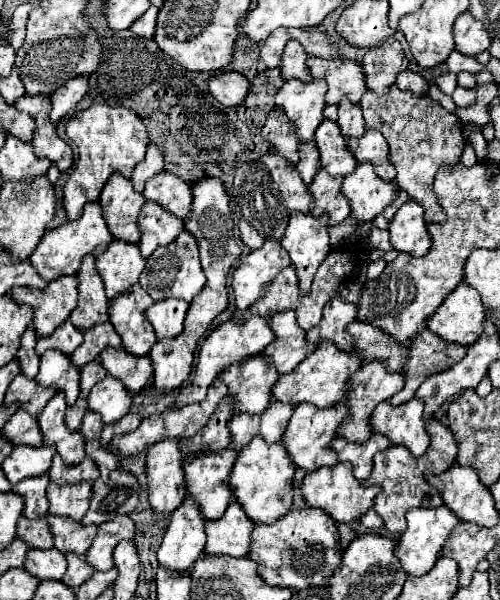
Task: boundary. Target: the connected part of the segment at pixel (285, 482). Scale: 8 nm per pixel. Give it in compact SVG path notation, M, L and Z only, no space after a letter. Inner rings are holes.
M257 436L257 440L249 442L249 448L245 448L245 452L239 452L231 470L229 488L253 522L271 524L277 518L285 516L293 504L295 470L297 468L293 468L293 460L285 456L285 448L281 448L281 442L265 444L265 440Z

